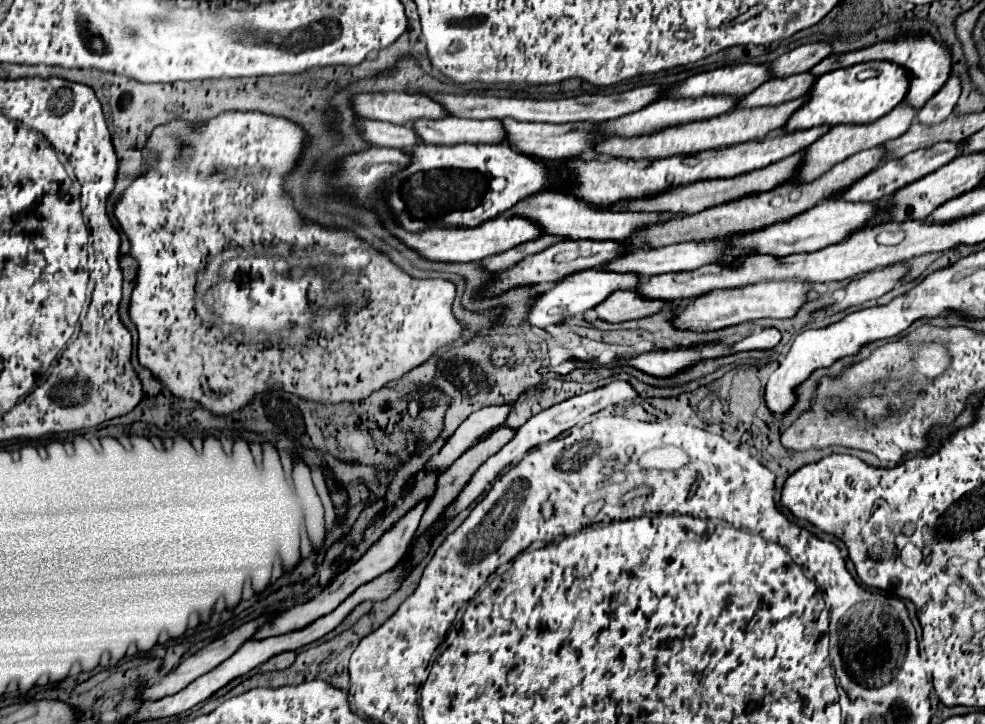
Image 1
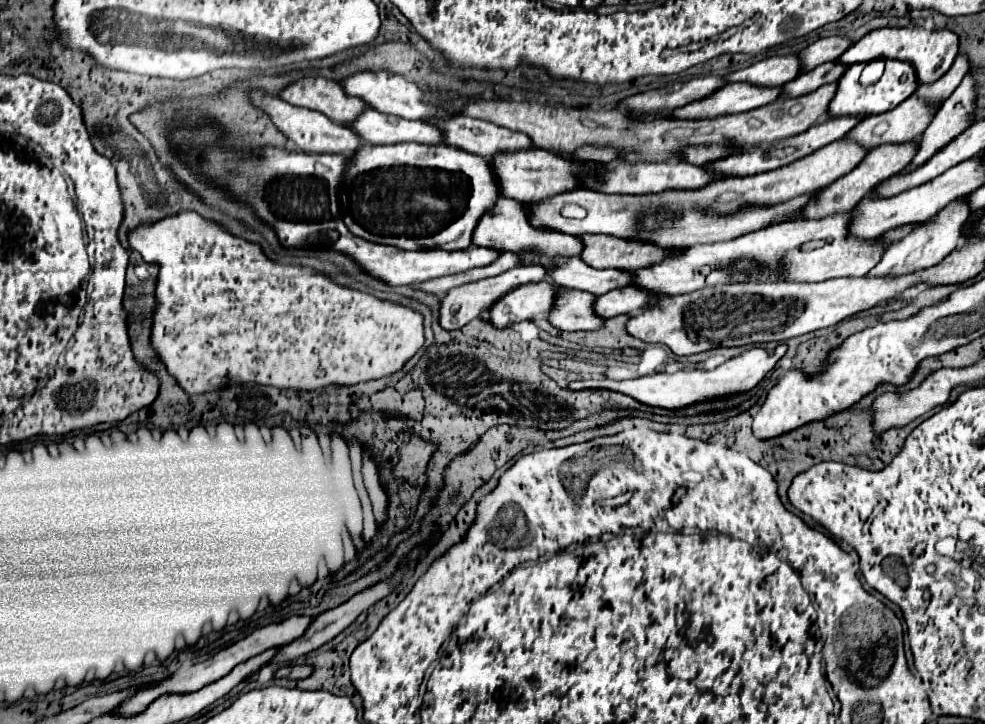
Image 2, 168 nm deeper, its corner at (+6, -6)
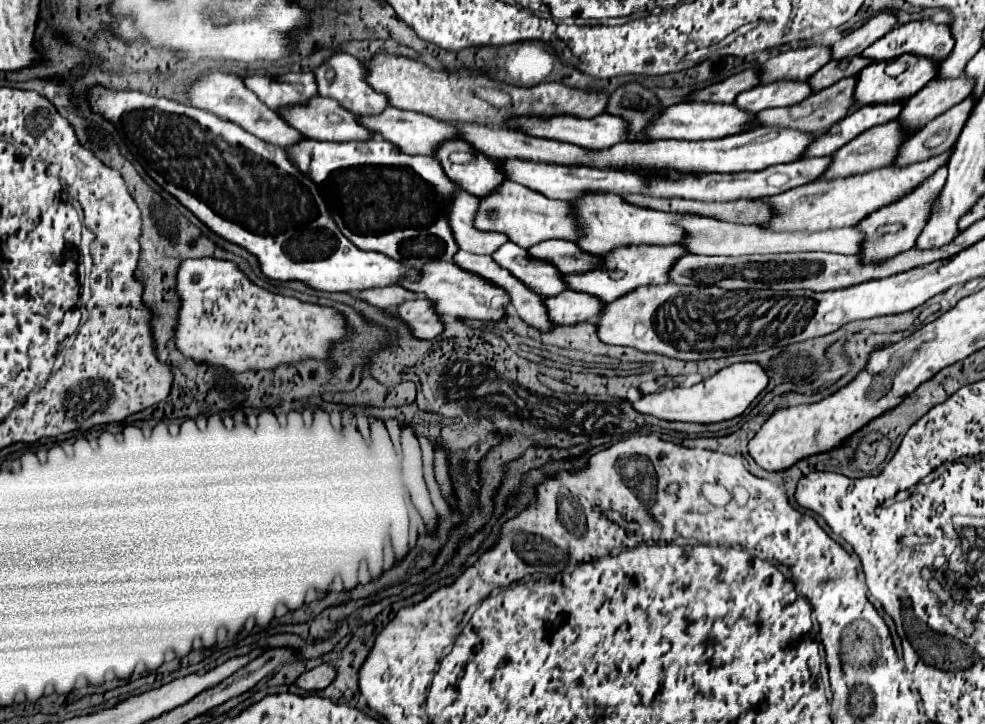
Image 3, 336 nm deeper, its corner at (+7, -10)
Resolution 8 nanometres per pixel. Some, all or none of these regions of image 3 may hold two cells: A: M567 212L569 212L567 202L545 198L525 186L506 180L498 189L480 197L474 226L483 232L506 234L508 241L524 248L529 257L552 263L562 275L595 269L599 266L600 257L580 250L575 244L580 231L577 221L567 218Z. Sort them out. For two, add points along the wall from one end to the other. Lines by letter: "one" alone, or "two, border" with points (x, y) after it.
A: two, border (574, 241), (551, 238), (539, 241), (525, 250)

